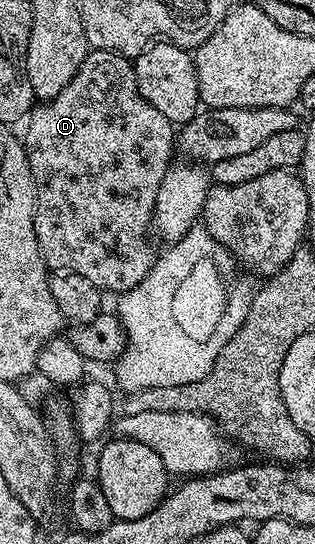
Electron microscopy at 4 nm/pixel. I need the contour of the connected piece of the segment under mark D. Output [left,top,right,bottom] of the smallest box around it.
[22,50,174,296]

